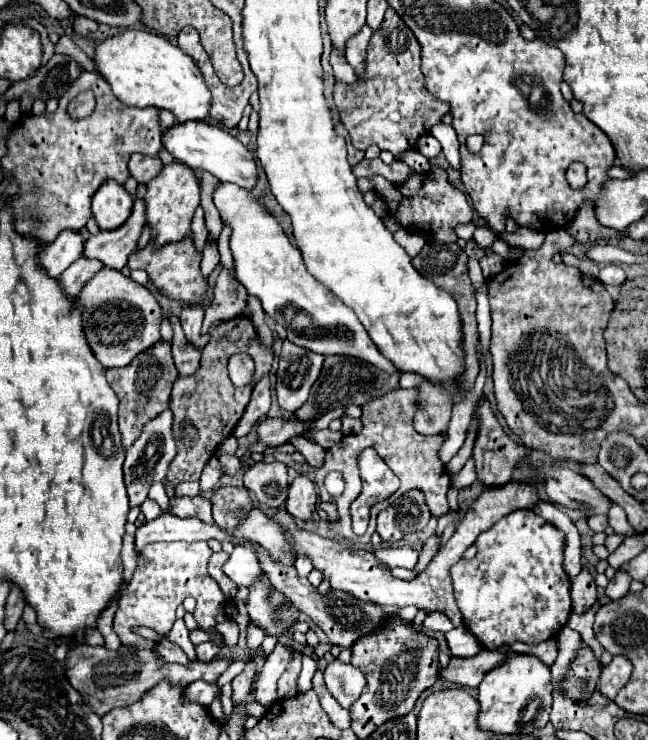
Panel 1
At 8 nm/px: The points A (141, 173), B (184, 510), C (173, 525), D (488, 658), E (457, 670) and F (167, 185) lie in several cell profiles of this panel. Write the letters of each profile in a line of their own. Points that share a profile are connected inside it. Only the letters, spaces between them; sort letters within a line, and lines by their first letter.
A
B
C
D E
F

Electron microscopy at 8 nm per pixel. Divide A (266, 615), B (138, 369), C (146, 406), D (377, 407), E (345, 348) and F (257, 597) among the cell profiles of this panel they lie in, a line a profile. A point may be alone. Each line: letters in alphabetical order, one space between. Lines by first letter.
A F
B C
D
E

